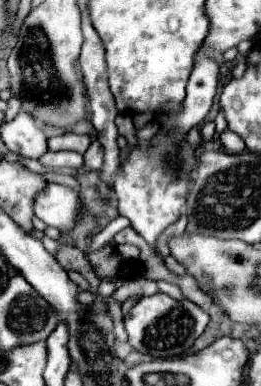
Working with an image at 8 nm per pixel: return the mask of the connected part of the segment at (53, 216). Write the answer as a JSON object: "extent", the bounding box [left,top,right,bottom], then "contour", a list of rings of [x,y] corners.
{"extent":[33,183,79,235],"contour":[[[47,183],[45,191],[37,195],[33,211],[49,227],[55,227],[65,235],[79,221],[79,195],[69,187]]]}

